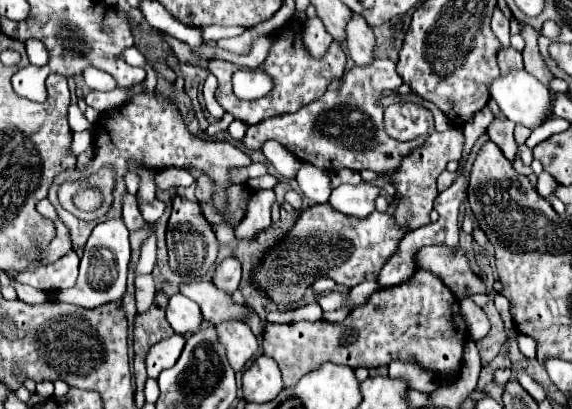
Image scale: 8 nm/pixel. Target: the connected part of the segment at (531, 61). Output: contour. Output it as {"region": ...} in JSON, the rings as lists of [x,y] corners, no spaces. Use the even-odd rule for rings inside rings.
{"region":[[[519,23],[519,25],[521,25],[521,37],[525,39],[525,49],[523,49],[525,69],[531,71],[541,83],[545,83],[549,87],[549,83],[555,79],[555,75],[551,73],[551,69],[547,67],[547,63],[543,63],[543,57],[539,55],[539,47],[537,47],[539,33],[527,23]]]}

